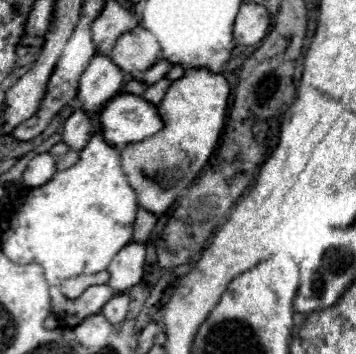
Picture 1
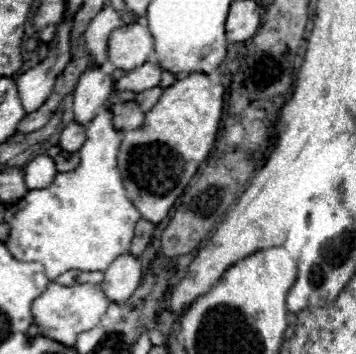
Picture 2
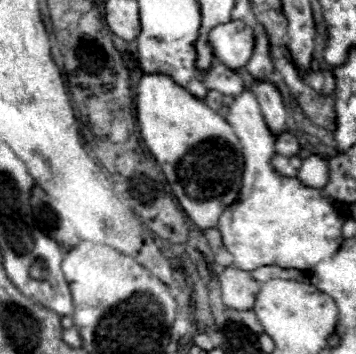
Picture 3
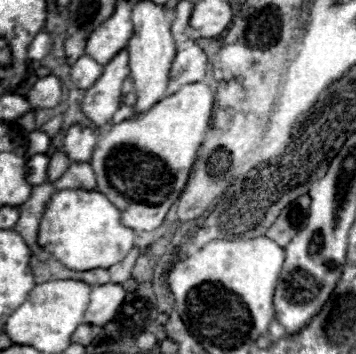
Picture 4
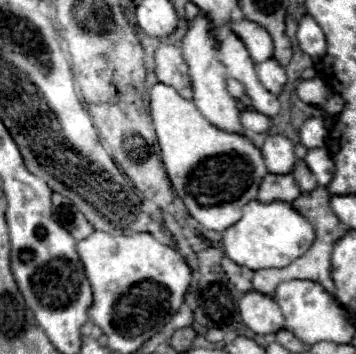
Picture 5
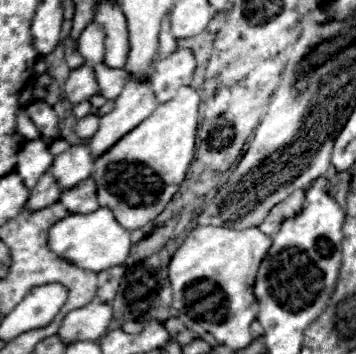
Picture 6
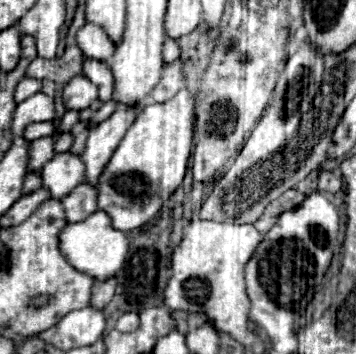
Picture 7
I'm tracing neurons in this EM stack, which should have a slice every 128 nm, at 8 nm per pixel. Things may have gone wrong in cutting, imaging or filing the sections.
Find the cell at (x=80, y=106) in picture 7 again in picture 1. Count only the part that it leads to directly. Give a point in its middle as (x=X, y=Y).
(x=115, y=21)

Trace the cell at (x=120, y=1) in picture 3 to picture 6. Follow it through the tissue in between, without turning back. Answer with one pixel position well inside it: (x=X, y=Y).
(x=190, y=17)

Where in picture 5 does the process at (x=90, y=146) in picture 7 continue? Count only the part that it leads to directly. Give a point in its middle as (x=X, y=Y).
(x=199, y=49)

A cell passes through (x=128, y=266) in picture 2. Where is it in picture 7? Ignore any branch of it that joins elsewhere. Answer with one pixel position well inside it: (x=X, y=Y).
(x=82, y=328)

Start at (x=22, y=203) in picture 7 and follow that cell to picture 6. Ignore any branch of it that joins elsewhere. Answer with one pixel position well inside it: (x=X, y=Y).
(x=42, y=195)

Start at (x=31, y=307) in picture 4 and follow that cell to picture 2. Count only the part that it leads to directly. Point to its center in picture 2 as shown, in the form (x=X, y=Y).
(x=63, y=312)

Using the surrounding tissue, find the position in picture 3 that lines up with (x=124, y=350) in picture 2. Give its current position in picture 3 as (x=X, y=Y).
(x=231, y=350)

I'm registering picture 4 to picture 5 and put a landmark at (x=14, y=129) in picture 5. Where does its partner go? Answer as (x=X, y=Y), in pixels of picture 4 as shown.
(x=341, y=129)

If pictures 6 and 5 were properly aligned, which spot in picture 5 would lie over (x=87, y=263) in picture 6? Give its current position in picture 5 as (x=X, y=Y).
(x=268, y=263)

